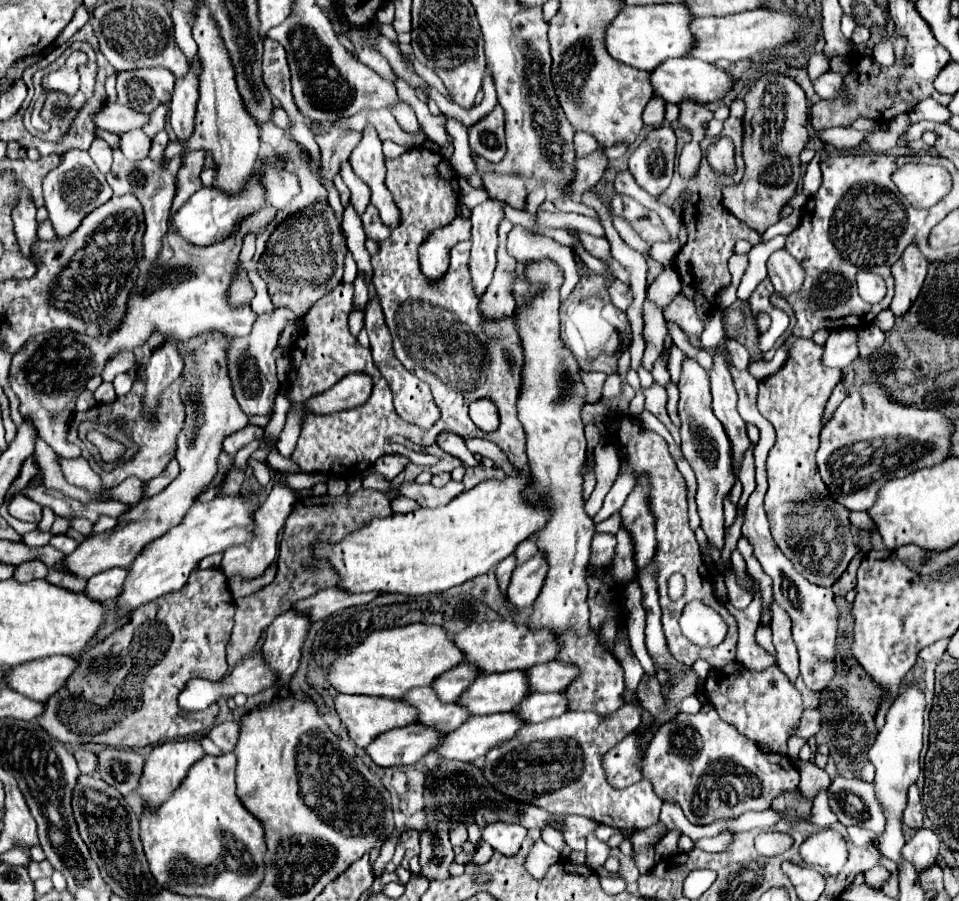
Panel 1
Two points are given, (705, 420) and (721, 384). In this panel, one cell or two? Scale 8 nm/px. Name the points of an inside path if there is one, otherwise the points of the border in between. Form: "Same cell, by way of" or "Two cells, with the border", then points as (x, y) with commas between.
Two cells, with the border (709, 372), (711, 395), (713, 396), (712, 410), (728, 435), (731, 451), (731, 469), (733, 469), (733, 475), (737, 475)

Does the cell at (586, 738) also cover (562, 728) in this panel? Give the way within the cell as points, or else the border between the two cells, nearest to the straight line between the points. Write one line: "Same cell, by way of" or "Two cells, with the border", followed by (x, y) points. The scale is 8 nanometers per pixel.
Same cell, by way of (575, 724)

